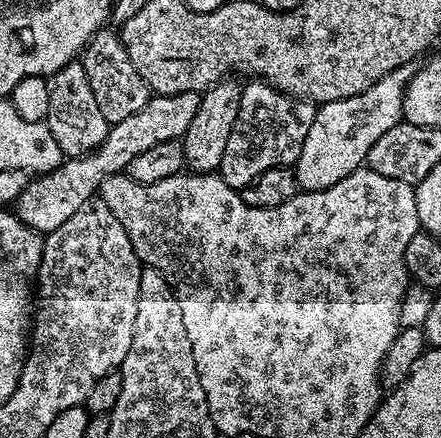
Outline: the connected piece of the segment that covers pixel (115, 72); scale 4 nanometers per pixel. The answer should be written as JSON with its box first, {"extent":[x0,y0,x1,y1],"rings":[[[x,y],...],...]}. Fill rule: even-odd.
{"extent":[80,28,152,124],"rings":[[[110,28],[97,30],[92,40],[82,49],[80,61],[84,72],[88,72],[88,85],[92,88],[92,96],[96,96],[96,104],[104,120],[111,124],[124,120],[127,116],[136,116],[144,104],[152,96],[150,85],[136,72],[136,64],[132,64],[132,56],[124,48],[121,37]]]}

